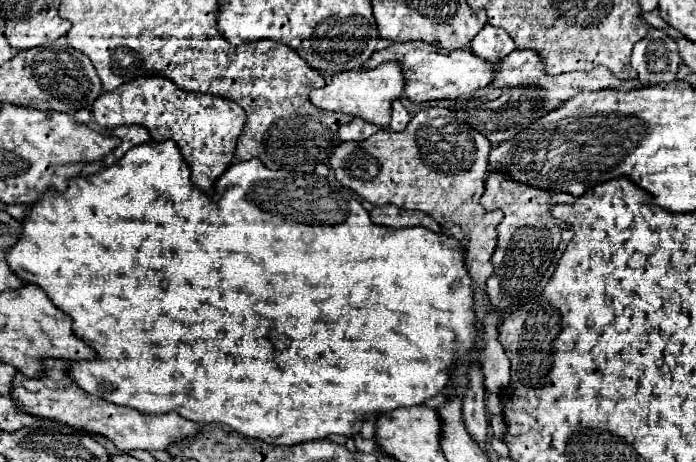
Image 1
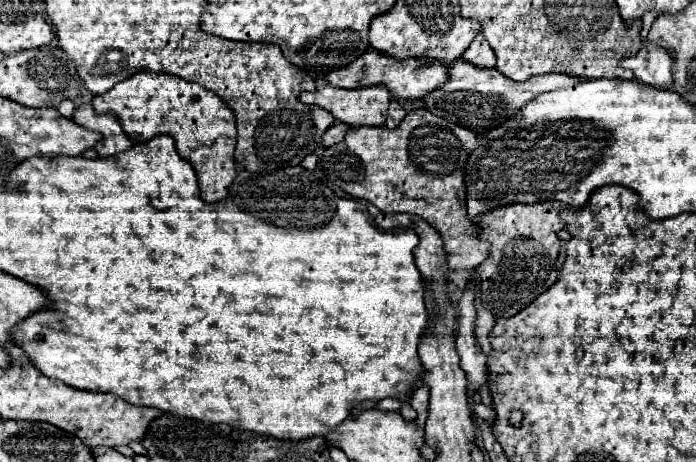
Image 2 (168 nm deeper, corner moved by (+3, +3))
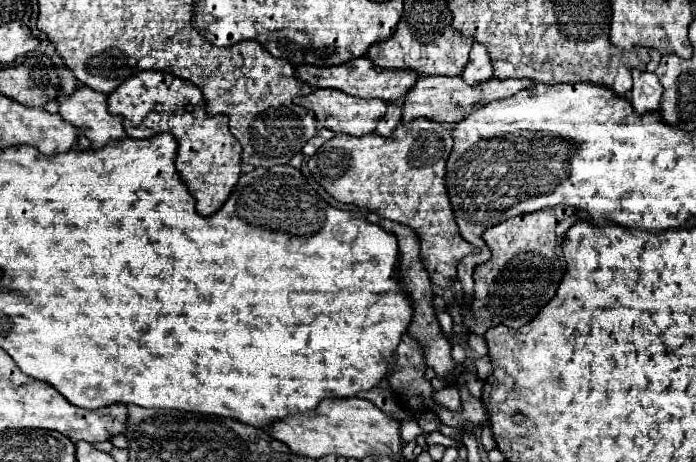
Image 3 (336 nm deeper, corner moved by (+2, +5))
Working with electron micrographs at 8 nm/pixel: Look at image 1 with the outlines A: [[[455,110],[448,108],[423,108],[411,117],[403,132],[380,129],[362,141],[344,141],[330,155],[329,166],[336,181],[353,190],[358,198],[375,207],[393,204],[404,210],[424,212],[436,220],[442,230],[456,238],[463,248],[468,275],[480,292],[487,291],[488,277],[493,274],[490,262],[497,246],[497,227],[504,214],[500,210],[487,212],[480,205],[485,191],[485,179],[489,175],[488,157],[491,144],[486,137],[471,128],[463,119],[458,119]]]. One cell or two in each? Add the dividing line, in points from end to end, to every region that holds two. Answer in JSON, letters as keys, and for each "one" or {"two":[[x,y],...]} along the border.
{"A":"one"}

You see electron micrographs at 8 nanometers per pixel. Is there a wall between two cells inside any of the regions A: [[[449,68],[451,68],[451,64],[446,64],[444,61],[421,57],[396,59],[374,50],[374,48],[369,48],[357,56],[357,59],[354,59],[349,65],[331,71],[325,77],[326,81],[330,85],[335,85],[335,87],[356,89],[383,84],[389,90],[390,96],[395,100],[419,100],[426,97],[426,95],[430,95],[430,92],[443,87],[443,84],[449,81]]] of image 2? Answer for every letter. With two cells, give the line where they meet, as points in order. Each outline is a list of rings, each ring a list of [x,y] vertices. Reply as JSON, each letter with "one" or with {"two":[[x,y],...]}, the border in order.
{"A":"one"}

